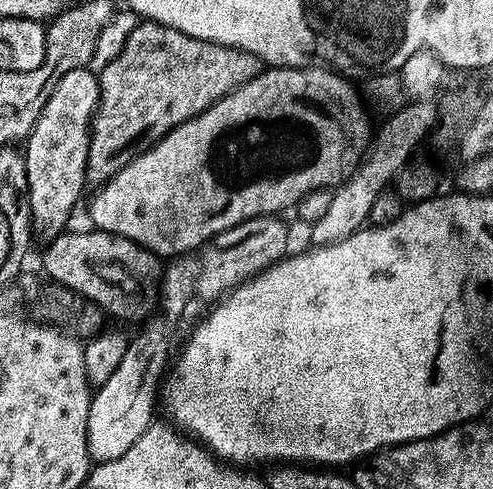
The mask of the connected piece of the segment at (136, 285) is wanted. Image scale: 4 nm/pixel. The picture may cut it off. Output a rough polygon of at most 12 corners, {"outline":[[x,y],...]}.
{"outline":[[65,230],[41,258],[110,317],[156,307],[158,257],[123,235]]}

